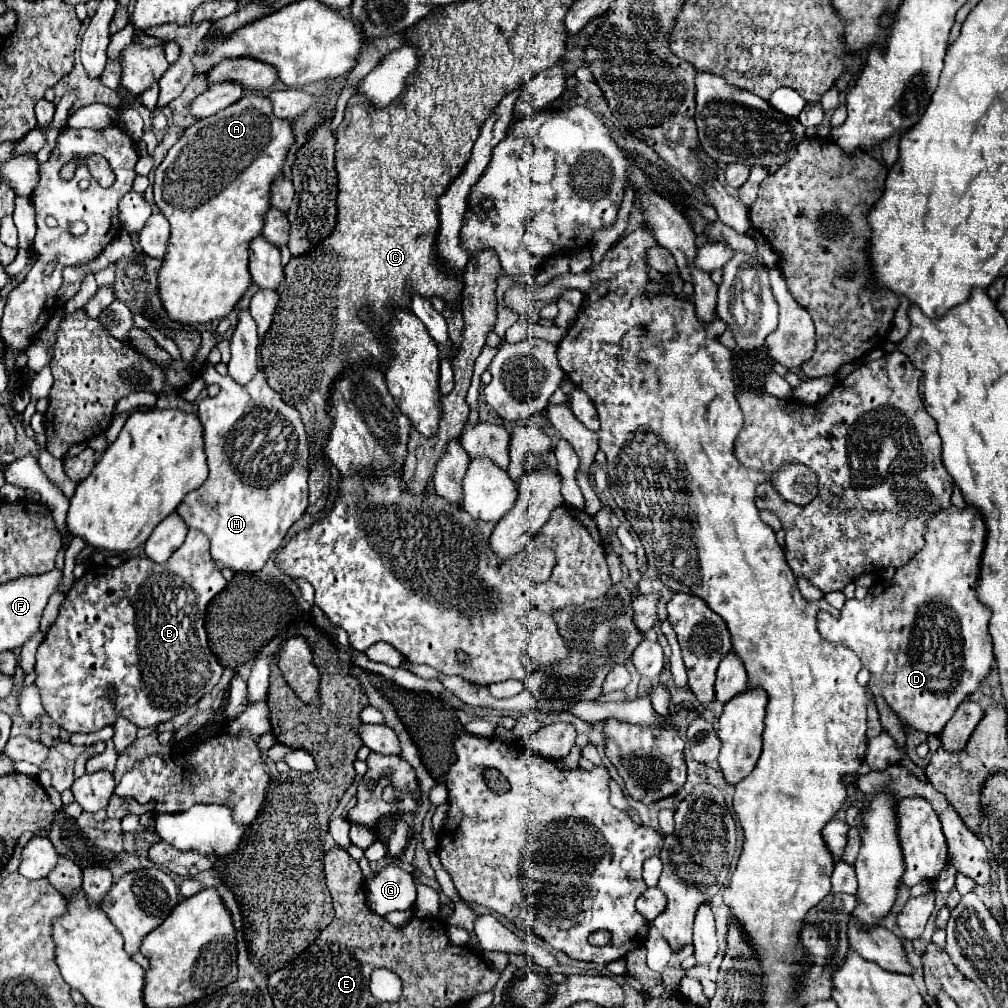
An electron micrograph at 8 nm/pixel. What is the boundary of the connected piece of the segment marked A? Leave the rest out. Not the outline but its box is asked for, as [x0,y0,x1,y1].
[154,95,294,325]

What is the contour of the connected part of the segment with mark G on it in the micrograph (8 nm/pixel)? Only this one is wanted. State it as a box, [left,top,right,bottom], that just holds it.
[366,865,416,915]

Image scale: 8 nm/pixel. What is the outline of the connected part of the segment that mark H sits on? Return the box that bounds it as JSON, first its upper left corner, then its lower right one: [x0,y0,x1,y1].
[178,363,308,573]

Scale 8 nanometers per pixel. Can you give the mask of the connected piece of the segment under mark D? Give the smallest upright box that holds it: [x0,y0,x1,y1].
[818,505,994,735]

